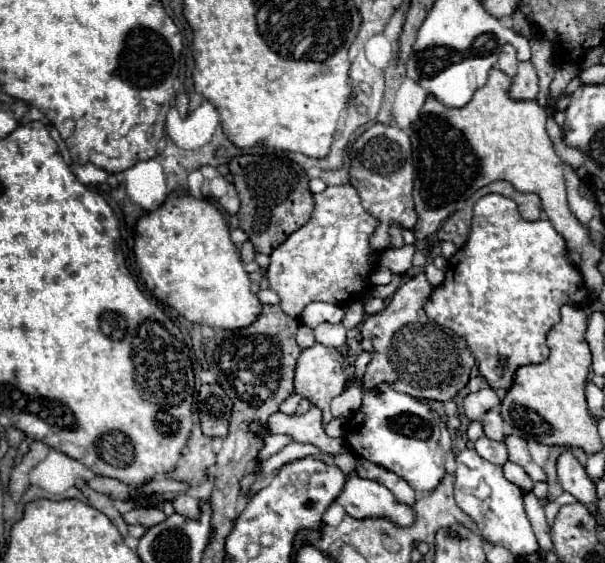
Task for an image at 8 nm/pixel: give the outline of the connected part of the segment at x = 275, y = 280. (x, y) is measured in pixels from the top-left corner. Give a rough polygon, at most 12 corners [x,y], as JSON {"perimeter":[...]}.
{"perimeter":[[352,185],[314,195],[266,271],[280,307],[358,299],[376,219]]}

